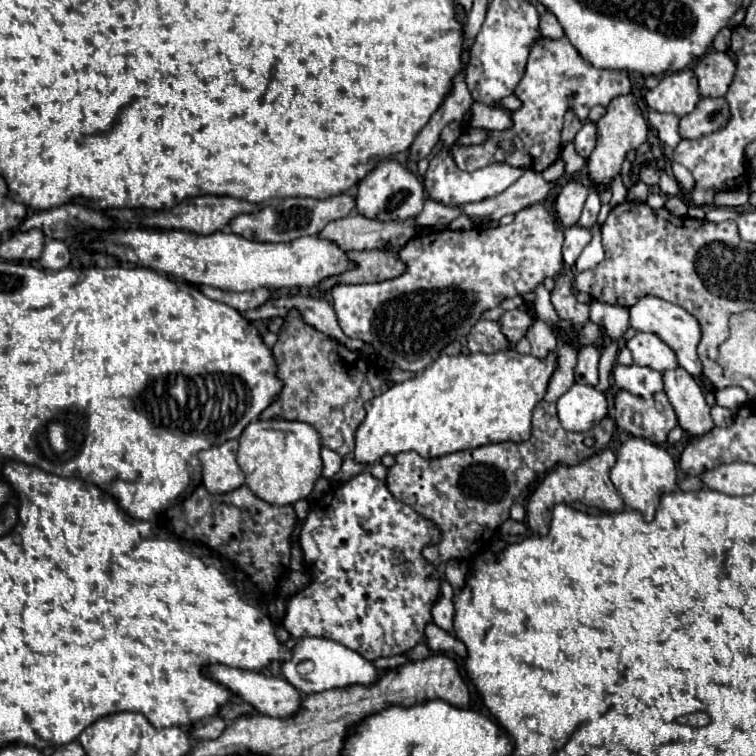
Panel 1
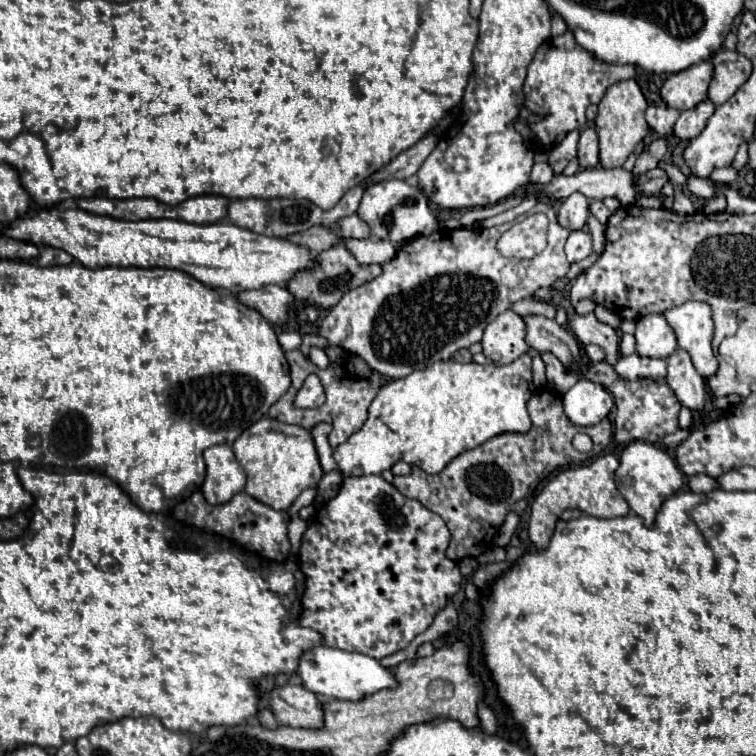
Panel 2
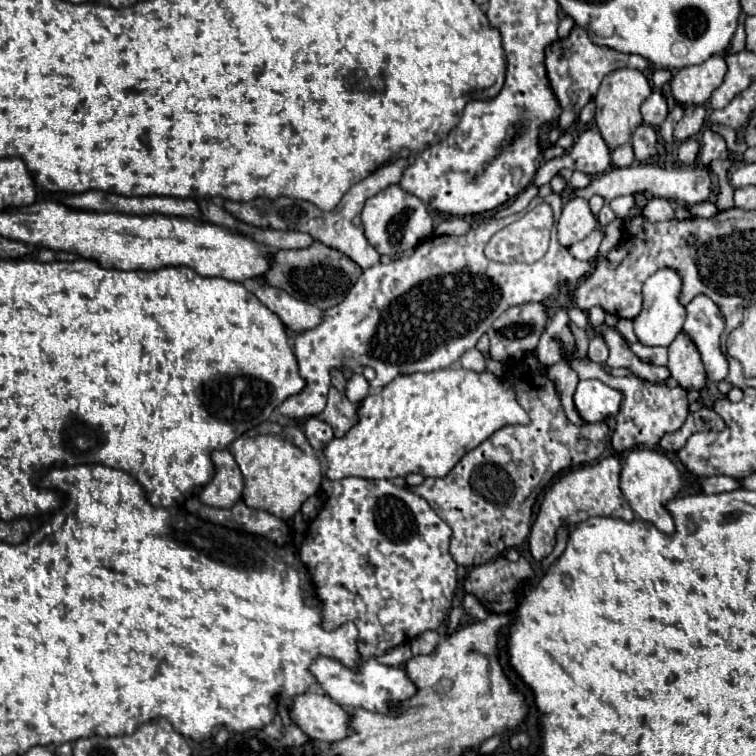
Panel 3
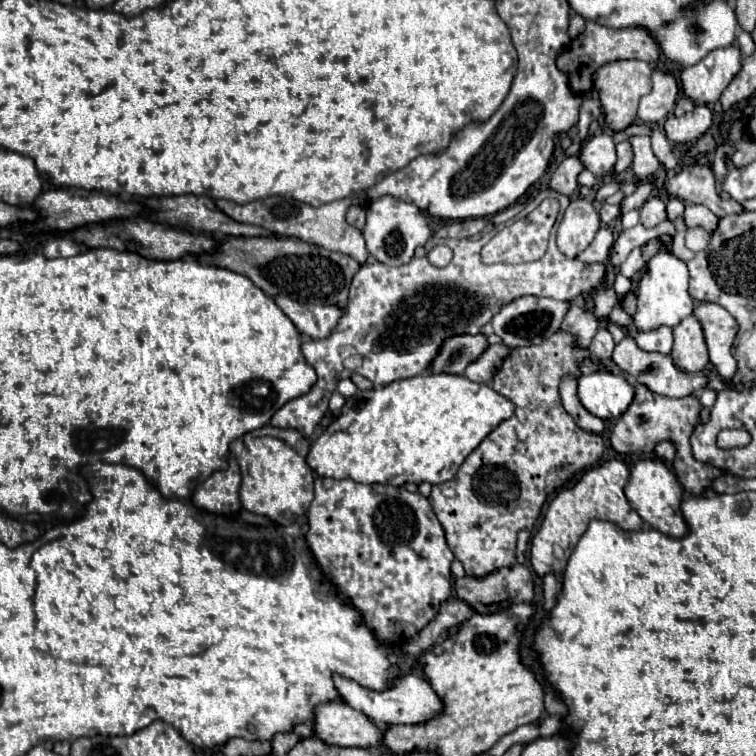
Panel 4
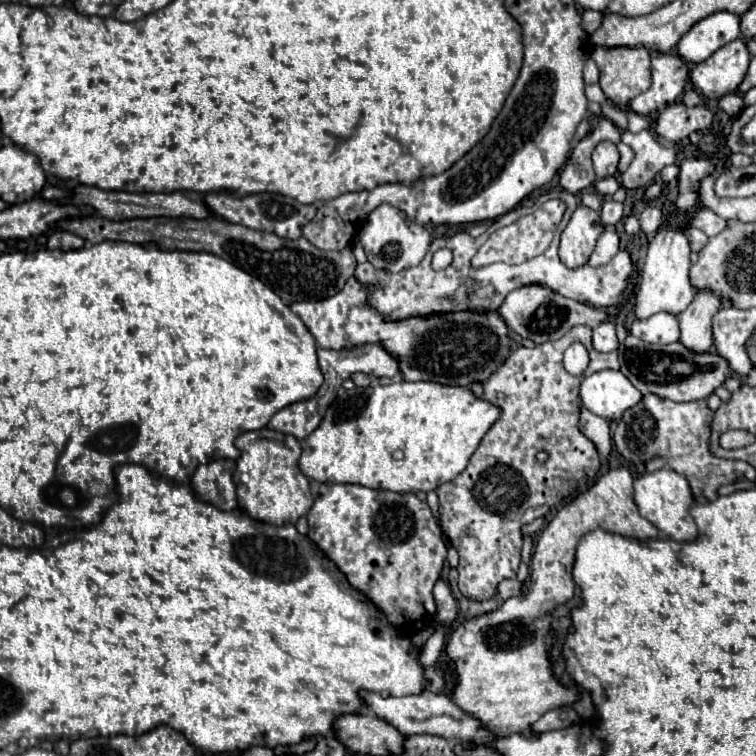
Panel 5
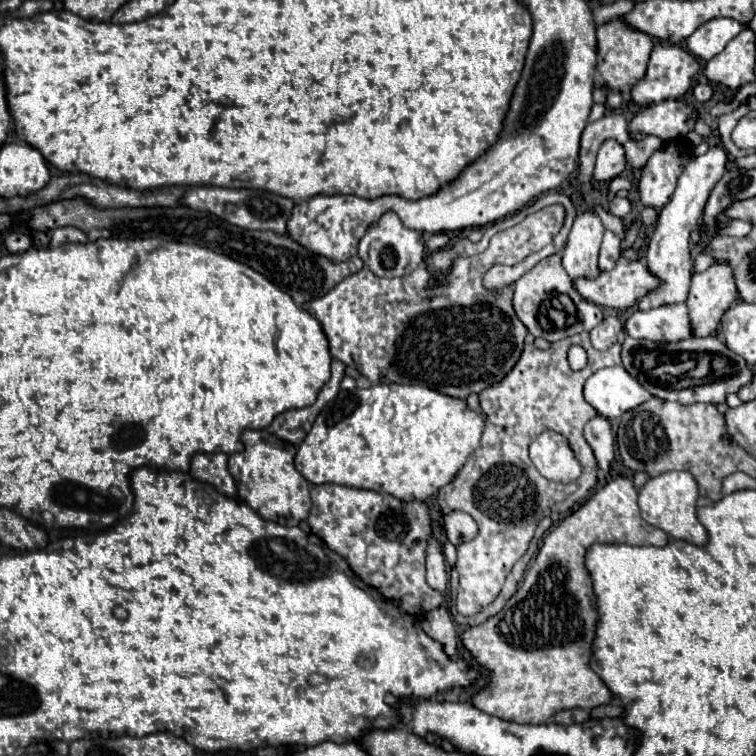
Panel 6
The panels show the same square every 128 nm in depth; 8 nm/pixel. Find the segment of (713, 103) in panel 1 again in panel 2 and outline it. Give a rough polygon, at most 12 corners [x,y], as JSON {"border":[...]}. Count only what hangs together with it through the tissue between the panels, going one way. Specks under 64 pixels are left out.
{"border":[[704,100],[682,112],[674,136],[696,138],[716,106]]}

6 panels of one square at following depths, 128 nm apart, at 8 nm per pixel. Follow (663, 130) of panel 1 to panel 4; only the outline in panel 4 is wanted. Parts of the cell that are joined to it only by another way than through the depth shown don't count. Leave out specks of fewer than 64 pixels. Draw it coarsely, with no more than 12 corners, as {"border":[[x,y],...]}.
{"border":[[656,70],[640,100],[642,122],[666,120],[676,104],[674,74]]}

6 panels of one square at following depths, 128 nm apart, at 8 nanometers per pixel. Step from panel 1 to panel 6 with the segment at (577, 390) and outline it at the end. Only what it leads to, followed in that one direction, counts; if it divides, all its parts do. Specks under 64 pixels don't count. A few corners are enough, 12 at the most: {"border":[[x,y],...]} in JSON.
{"border":[[622,366],[586,380],[584,398],[612,420],[652,396]]}

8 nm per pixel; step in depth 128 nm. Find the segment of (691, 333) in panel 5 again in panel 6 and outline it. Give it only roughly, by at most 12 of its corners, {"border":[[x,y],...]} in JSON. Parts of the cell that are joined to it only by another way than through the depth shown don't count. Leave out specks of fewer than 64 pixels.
{"border":[[730,266],[694,272],[692,336],[714,336],[738,290]]}

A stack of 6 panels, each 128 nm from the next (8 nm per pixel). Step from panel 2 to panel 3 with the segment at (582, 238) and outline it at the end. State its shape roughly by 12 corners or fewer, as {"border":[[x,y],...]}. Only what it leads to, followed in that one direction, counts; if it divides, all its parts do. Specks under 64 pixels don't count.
{"border":[[594,230],[568,250],[576,260],[594,260],[602,234]]}

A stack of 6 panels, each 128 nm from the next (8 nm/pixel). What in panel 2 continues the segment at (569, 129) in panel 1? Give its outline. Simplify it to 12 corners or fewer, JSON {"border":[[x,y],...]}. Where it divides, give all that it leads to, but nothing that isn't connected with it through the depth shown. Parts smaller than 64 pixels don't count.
{"border":[[572,130],[554,150],[548,164],[562,174],[576,156],[580,132]]}

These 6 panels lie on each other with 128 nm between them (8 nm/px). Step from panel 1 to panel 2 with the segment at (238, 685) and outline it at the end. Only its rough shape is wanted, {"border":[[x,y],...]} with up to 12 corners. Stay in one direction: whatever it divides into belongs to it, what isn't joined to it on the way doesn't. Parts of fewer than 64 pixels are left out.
{"border":[[300,684],[264,694],[278,724],[320,728],[324,712]]}

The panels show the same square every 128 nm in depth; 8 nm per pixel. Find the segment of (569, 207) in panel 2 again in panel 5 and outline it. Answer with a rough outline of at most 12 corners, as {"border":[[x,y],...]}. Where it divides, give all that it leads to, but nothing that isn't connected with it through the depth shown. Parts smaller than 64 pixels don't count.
{"border":[[578,204],[562,230],[560,260],[588,262],[604,230],[600,214]]}

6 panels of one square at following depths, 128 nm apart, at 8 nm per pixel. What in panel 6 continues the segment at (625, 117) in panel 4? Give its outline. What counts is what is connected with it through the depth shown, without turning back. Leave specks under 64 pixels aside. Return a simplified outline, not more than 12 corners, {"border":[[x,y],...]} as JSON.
{"border":[[620,20],[596,30],[606,88],[626,94],[644,76],[652,38]]}

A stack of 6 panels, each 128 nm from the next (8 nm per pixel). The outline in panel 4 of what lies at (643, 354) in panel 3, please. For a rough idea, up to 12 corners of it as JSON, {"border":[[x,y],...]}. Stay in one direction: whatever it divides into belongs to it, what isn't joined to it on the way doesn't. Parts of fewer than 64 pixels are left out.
{"border":[[662,326],[636,336],[638,348],[670,354],[672,330]]}

